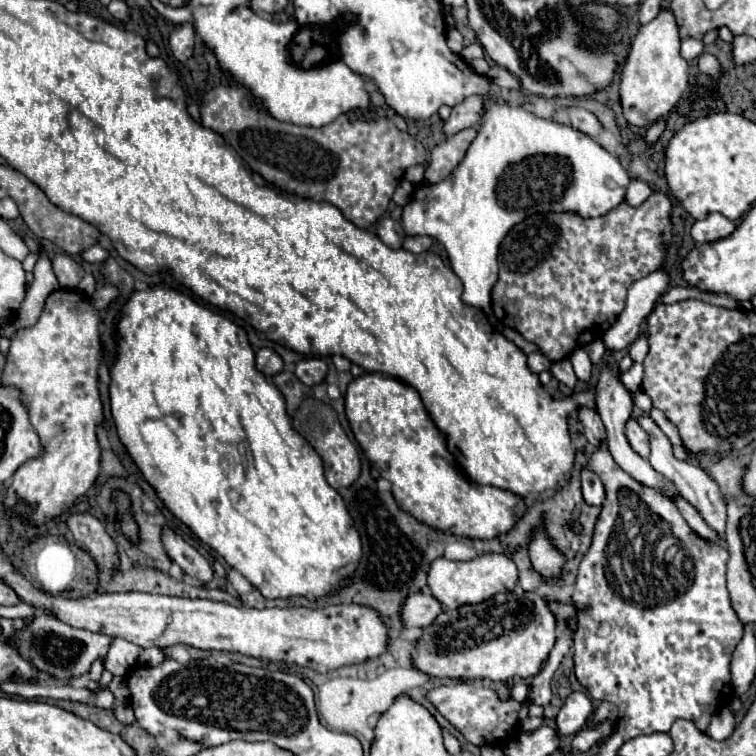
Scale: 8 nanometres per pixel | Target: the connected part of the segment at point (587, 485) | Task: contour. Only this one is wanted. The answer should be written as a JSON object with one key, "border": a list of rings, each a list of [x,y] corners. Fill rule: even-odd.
{"border":[[[582,469],[582,495],[588,505],[604,503],[604,485],[600,483],[600,477],[588,469]]]}

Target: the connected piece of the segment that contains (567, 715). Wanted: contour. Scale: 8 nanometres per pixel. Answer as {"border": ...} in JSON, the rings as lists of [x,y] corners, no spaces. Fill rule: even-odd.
{"border":[[[570,693],[568,699],[564,701],[558,717],[556,717],[556,725],[560,735],[574,735],[582,729],[582,725],[586,725],[588,717],[592,715],[592,701],[586,693]]]}

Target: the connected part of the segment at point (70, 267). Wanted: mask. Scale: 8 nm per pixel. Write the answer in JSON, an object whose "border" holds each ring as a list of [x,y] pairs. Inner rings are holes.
{"border":[[[56,255],[56,257],[52,257],[52,267],[54,267],[54,273],[56,273],[58,281],[60,281],[60,287],[74,289],[74,287],[78,287],[80,279],[84,277],[82,265],[78,265],[68,255]]]}

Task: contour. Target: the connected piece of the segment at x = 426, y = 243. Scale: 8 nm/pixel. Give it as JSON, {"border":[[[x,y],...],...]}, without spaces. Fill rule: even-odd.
{"border":[[[428,236],[406,237],[403,243],[403,248],[414,253],[420,254],[428,251],[432,245],[432,239]]]}

